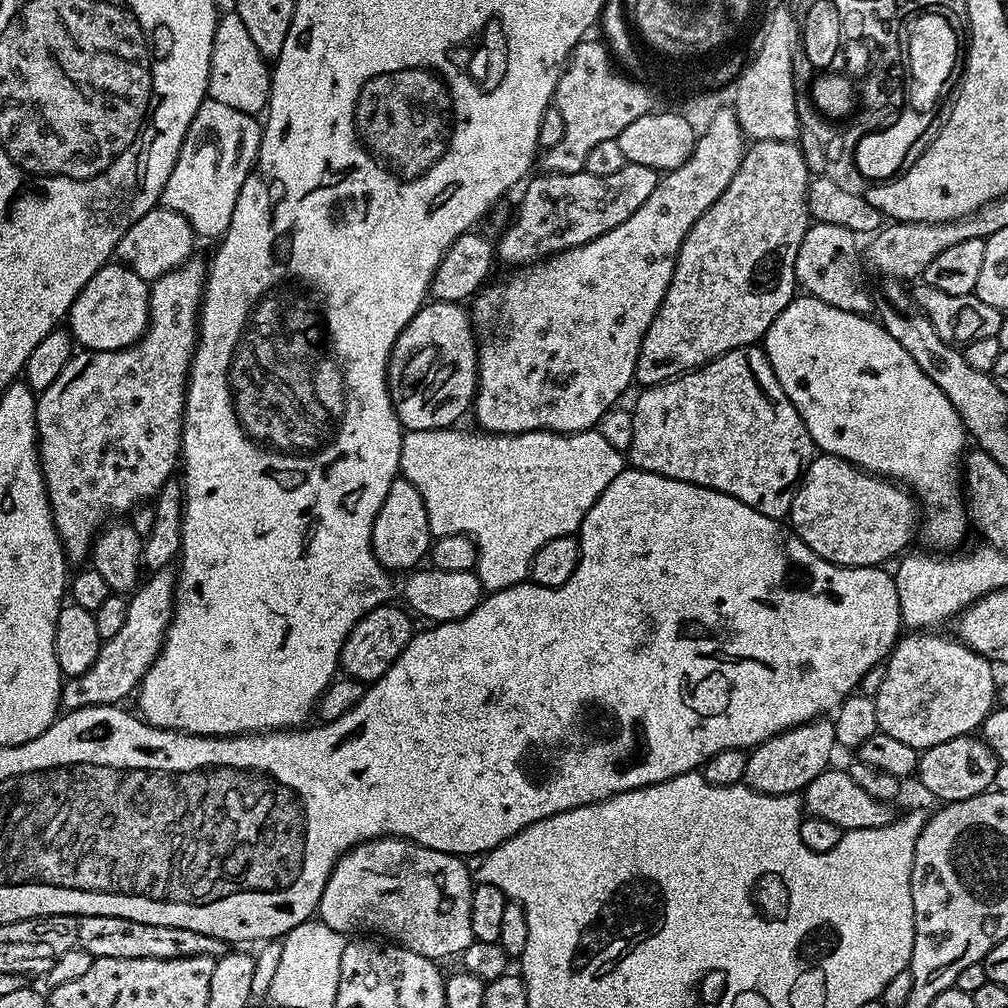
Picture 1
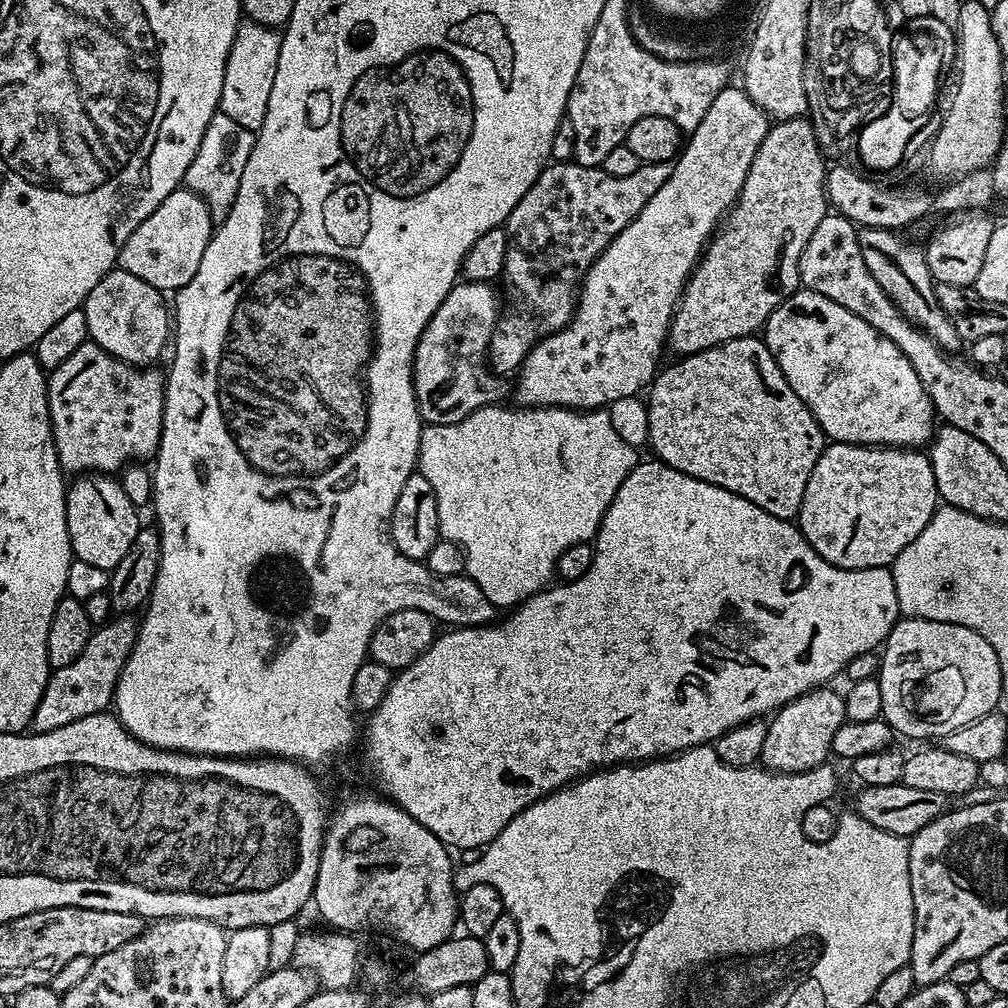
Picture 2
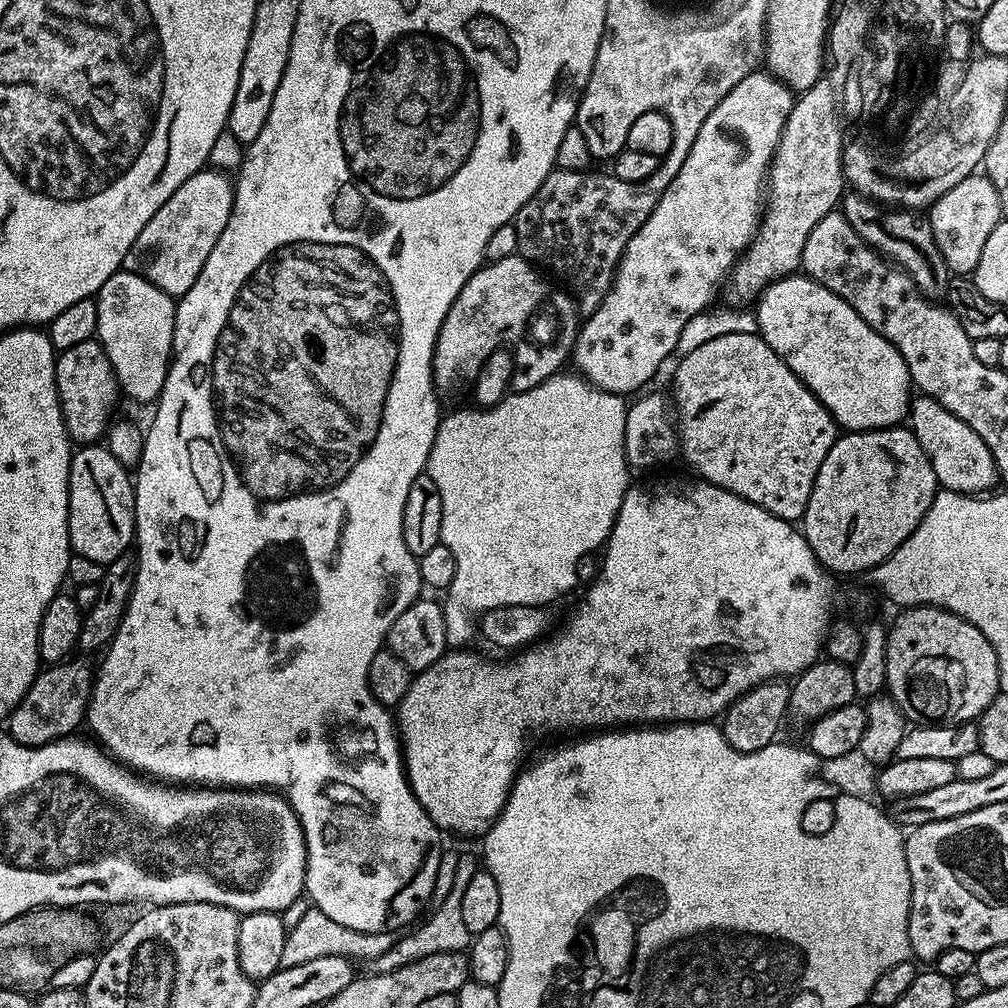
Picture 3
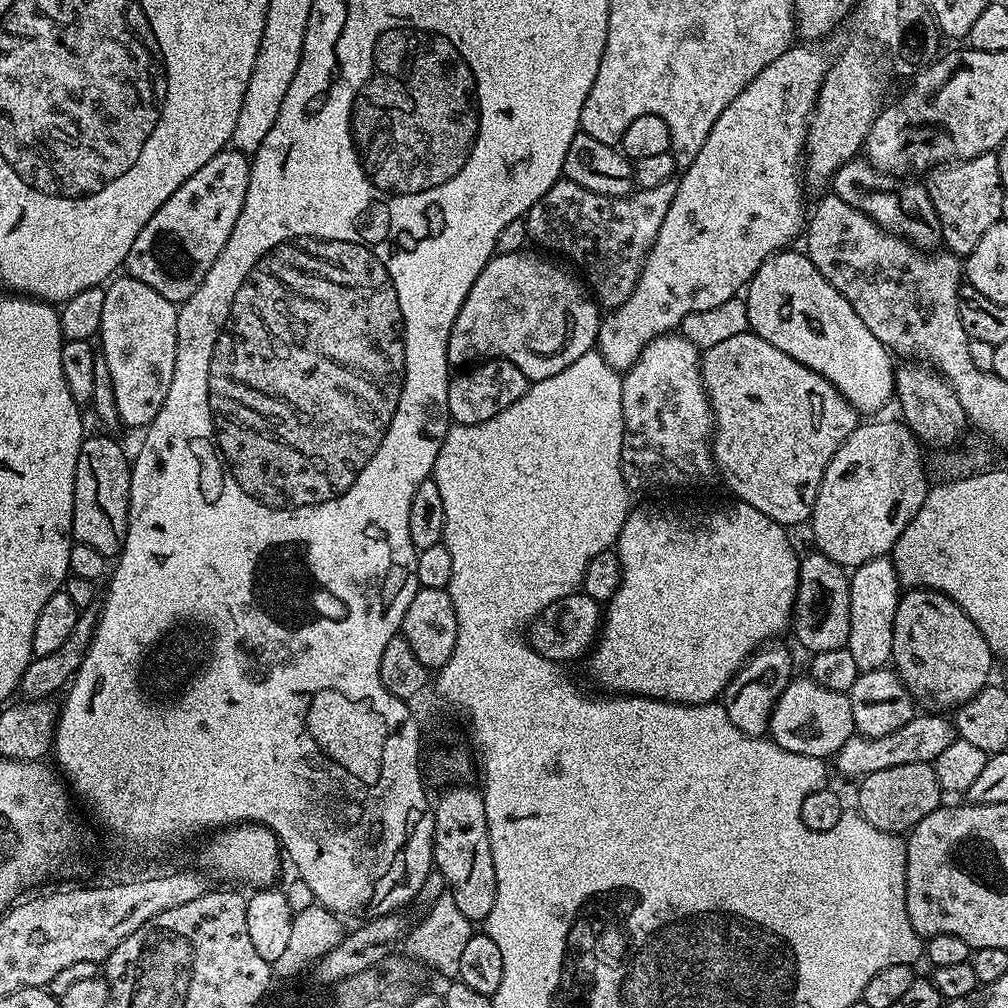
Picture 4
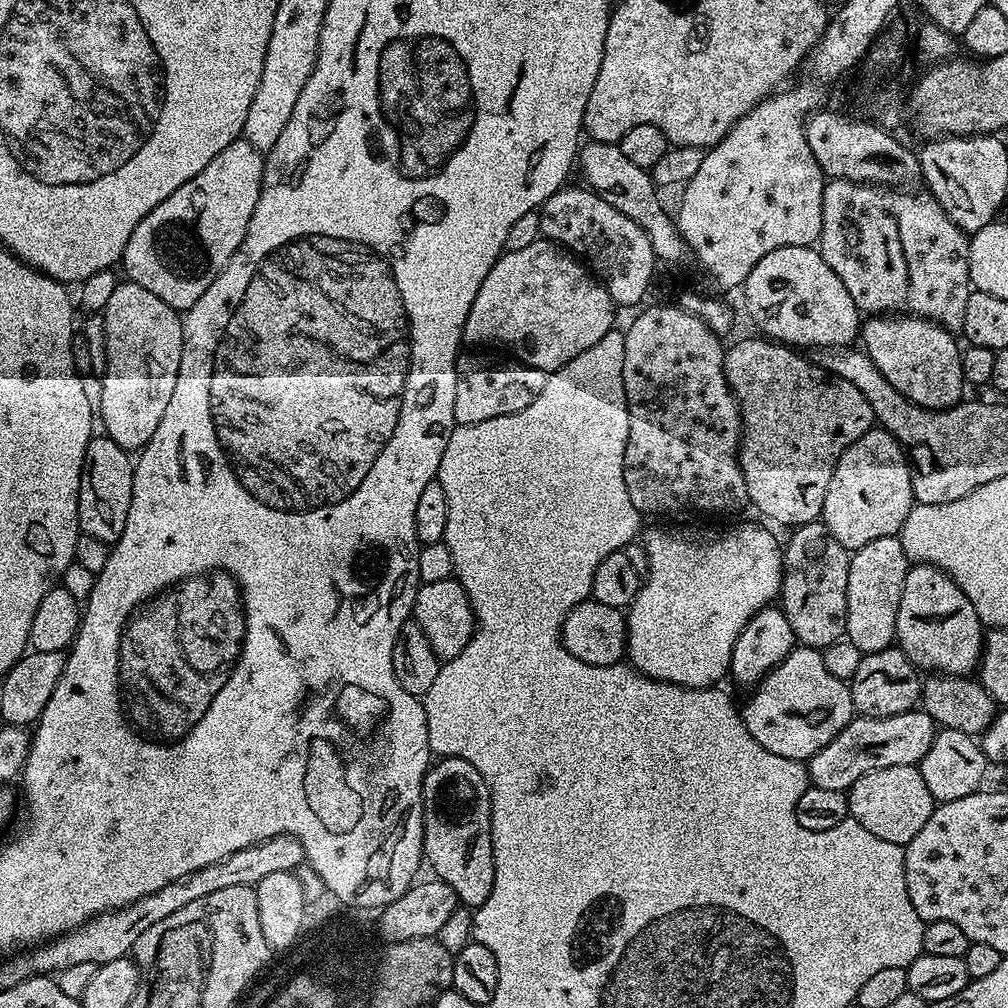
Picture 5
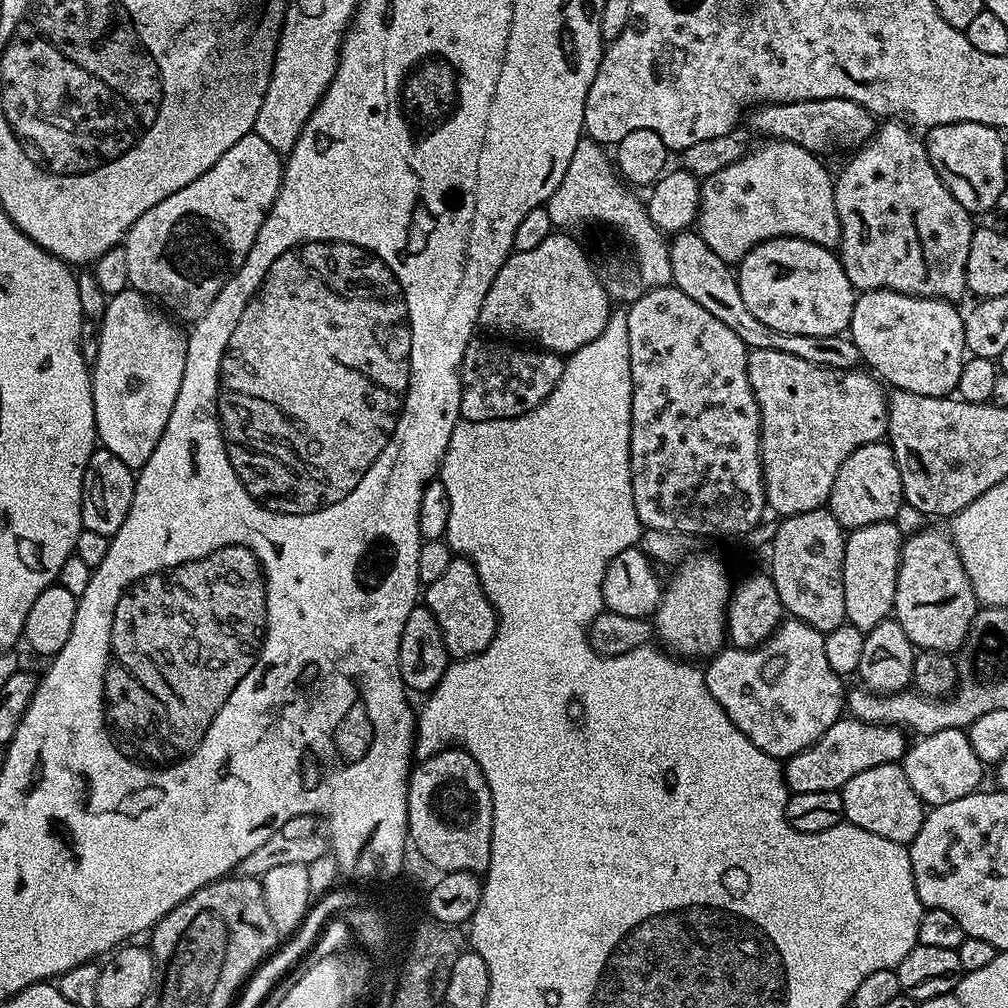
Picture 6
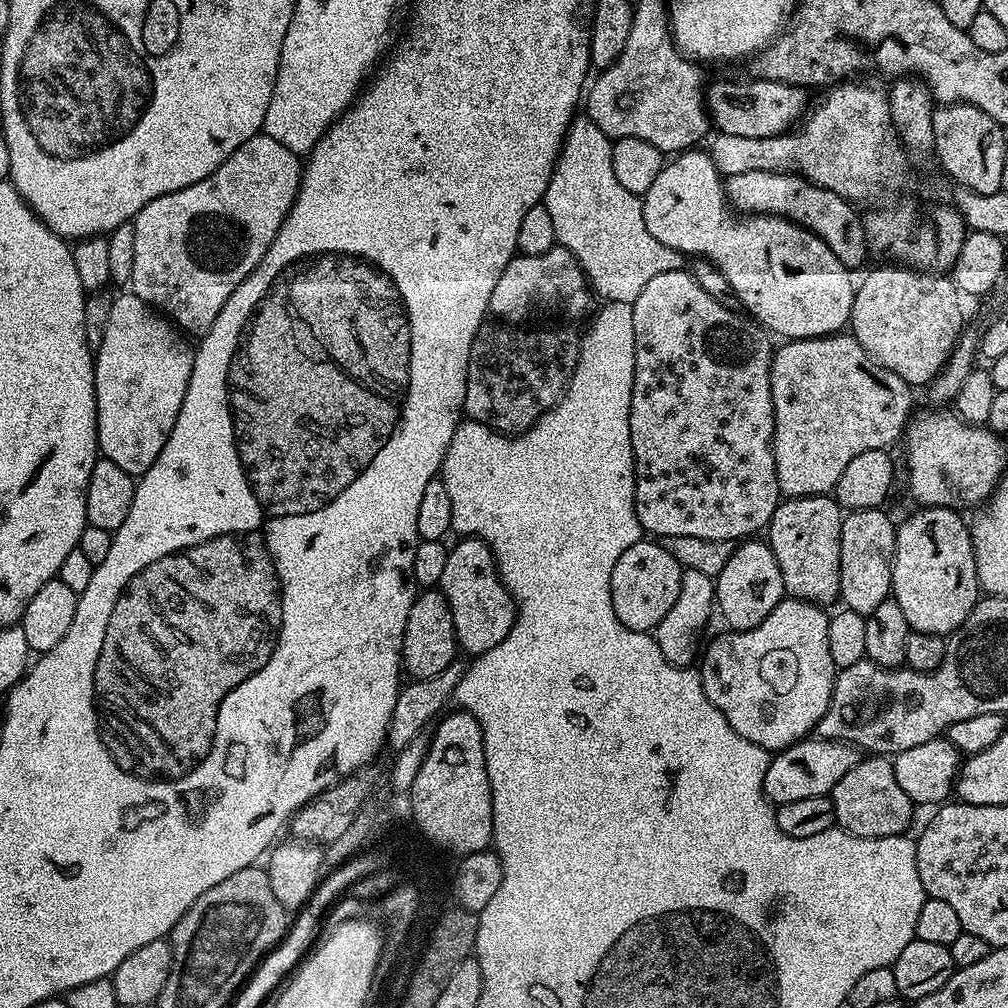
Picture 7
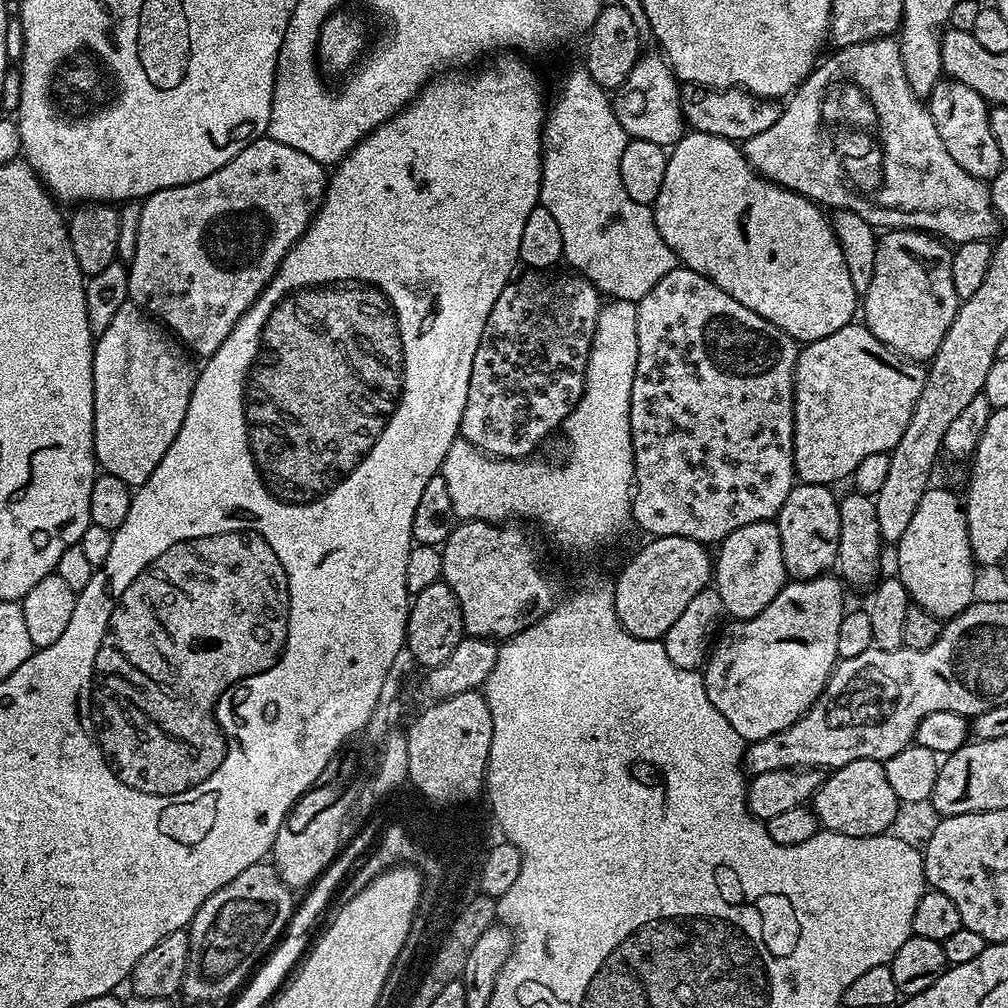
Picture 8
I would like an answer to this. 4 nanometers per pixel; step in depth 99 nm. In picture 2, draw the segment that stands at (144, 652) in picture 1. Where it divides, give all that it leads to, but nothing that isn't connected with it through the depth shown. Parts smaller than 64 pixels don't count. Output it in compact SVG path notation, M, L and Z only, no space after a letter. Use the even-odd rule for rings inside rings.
M120 614L99 625L93 631L90 642L86 642L86 650L82 650L70 666L62 666L49 675L42 702L38 702L34 710L30 725L32 732L49 732L58 730L58 726L70 726L70 722L103 712L113 703L122 666L126 666L126 658L130 658L134 650L138 624L132 619L131 615Z

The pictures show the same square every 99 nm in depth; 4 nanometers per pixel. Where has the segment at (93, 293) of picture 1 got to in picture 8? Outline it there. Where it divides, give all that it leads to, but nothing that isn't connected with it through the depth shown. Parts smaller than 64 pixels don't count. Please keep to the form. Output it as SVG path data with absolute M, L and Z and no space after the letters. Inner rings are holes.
M131 302L124 304L122 310L118 310L118 314L114 314L114 322L110 322L110 326L106 326L106 330L95 337L92 349L92 381L94 382L96 462L107 475L122 478L122 482L126 482L128 487L133 490L144 484L146 478L150 478L150 474L154 474L154 466L158 466L158 462L162 462L166 450L170 450L170 442L174 442L174 438L178 438L178 430L182 430L182 418L186 418L186 406L190 406L190 394L194 394L198 375L197 365L192 365L191 359L193 360L193 357L145 309Z

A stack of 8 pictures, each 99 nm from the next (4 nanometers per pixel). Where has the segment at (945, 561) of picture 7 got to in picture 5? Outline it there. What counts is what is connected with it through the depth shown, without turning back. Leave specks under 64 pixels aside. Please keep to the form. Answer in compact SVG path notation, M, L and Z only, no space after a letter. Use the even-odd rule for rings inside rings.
M934 564L909 567L902 602L898 602L895 643L917 670L959 677L971 673L979 665L985 635L970 598L941 568Z

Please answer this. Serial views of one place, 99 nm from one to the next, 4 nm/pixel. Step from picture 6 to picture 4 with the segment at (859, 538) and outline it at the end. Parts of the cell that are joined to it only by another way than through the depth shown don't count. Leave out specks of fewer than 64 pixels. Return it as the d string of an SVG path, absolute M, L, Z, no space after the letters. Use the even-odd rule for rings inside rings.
M873 556L864 564L851 569L848 582L850 590L850 634L848 649L860 672L883 668L891 661L894 646L894 614L902 595L900 576L891 559Z

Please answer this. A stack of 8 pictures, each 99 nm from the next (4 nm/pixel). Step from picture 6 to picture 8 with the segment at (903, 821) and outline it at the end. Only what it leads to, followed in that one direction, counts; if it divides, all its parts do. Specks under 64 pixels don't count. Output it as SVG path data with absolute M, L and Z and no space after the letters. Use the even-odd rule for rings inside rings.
M858 758L858 762L846 762L846 766L829 771L821 779L819 790L812 795L810 807L820 820L821 829L862 838L885 835L891 829L900 803L886 778L883 763Z

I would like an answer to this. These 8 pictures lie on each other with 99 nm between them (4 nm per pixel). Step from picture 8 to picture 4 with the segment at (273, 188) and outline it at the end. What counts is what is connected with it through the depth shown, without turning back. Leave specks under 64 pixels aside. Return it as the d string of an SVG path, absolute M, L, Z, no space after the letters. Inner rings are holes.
M239 150L214 154L138 230L138 238L134 238L126 261L127 275L146 282L146 286L158 290L162 298L177 306L189 300L206 278L210 266L214 266L218 254L222 254L222 246L226 246L234 222L242 214L251 169L249 157Z

